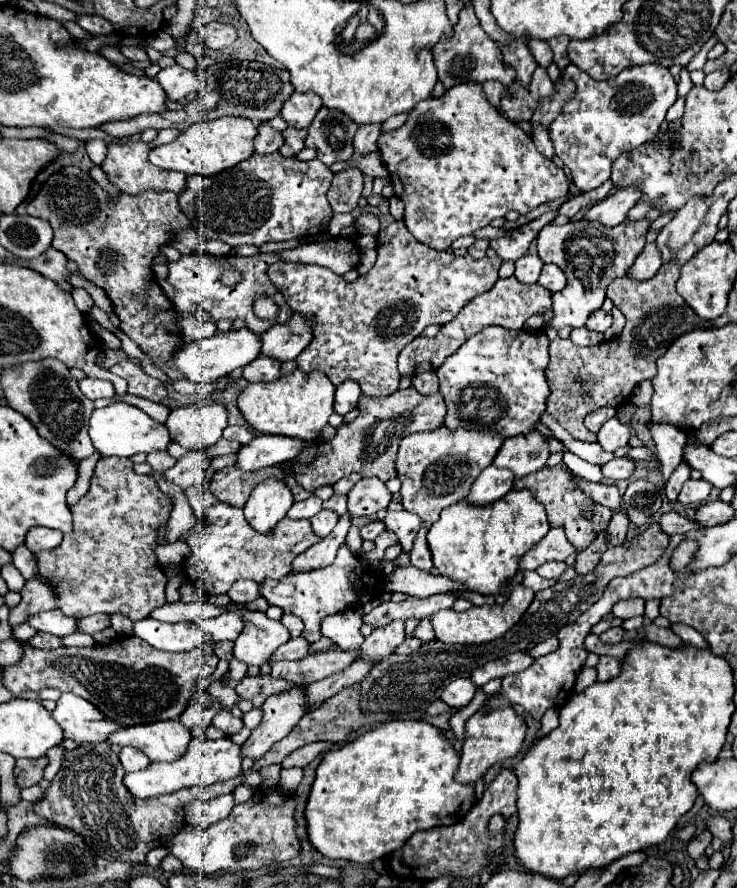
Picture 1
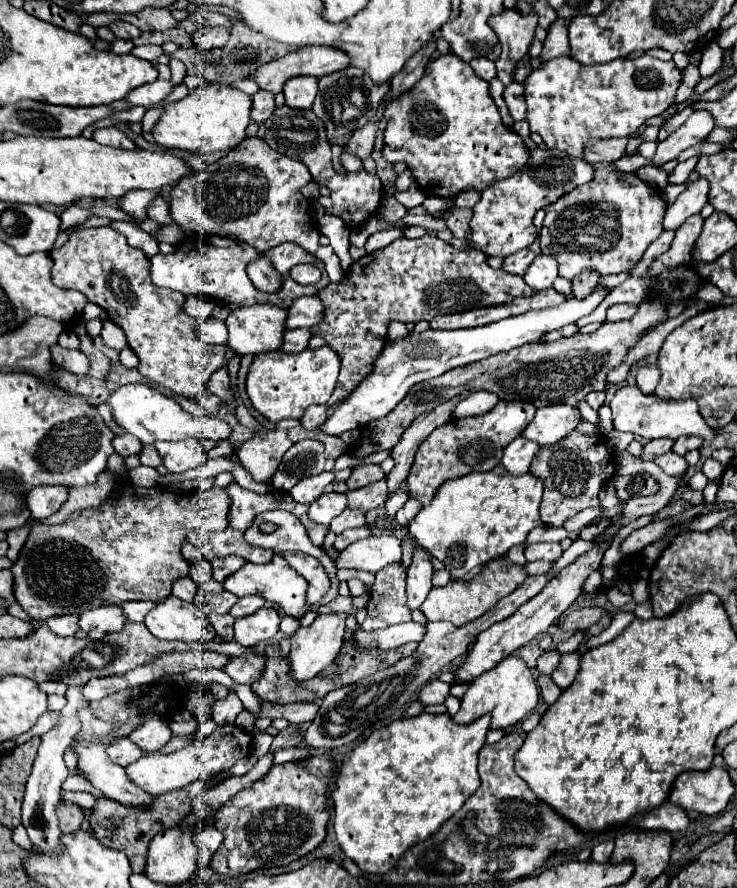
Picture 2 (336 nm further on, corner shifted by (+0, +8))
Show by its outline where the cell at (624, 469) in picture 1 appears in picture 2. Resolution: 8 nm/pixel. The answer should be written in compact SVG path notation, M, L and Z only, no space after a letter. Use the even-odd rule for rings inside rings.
M652 439L652 441L648 441L648 443L644 445L642 459L644 459L644 461L652 461L654 457L668 453L668 451L672 449L672 445L674 445L672 439Z

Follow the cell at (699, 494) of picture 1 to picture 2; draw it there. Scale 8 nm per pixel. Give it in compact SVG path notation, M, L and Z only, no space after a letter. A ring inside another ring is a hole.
M668 451L666 455L658 455L658 459L654 459L654 463L668 475L684 475L688 469L688 463L684 461L684 457L676 455L674 451Z

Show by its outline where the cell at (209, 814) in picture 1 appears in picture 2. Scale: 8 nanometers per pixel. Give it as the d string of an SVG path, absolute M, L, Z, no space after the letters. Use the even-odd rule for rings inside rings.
M212 825L208 827L202 827L198 829L198 849L200 849L200 855L198 855L198 865L200 867L208 867L210 865L210 859L212 855L218 851L218 847L222 845L224 841L224 835Z

